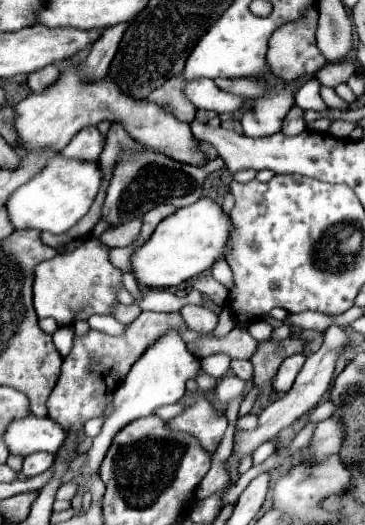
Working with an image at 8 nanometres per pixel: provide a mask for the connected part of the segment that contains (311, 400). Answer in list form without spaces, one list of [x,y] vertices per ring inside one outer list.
[[[331,326],[331,328],[325,330],[323,346],[321,346],[315,354],[307,356],[307,362],[305,362],[303,370],[299,372],[299,376],[297,376],[293,388],[291,388],[283,398],[279,398],[277,402],[271,402],[271,404],[259,414],[259,424],[257,424],[255,430],[237,430],[237,432],[235,432],[235,438],[233,438],[233,454],[231,454],[231,456],[227,458],[227,462],[225,462],[225,470],[227,470],[227,472],[235,470],[235,468],[241,464],[241,460],[243,460],[245,456],[249,456],[249,454],[253,454],[253,452],[257,450],[259,444],[263,444],[263,442],[267,442],[267,440],[273,440],[283,428],[287,428],[287,426],[289,426],[291,422],[295,422],[299,416],[307,414],[311,408],[317,406],[317,402],[323,398],[323,394],[327,392],[327,388],[329,388],[329,384],[331,384],[335,360],[337,360],[337,356],[343,352],[345,344],[347,344],[347,332],[345,332],[345,328],[341,328],[341,326]]]

